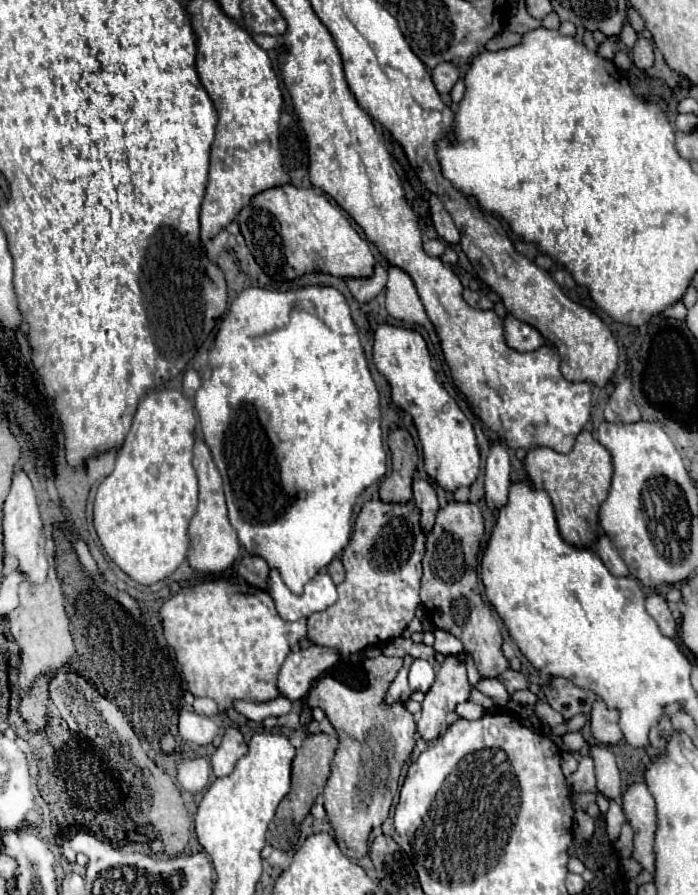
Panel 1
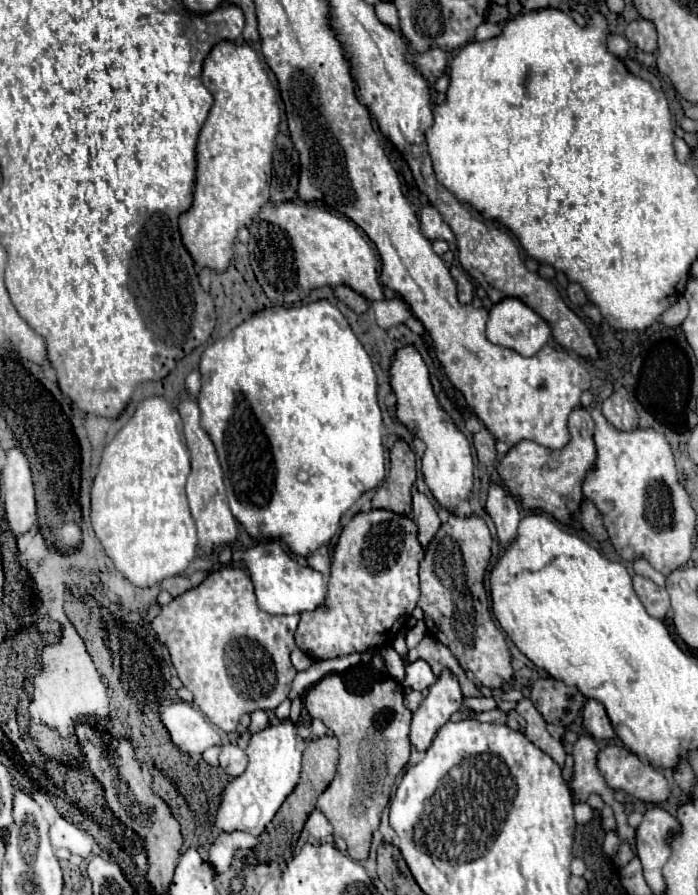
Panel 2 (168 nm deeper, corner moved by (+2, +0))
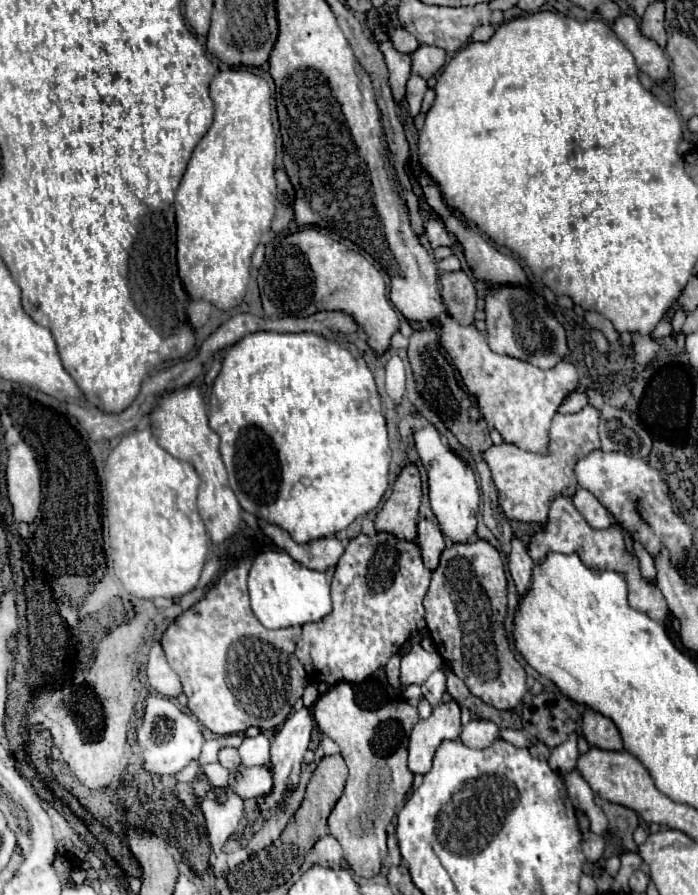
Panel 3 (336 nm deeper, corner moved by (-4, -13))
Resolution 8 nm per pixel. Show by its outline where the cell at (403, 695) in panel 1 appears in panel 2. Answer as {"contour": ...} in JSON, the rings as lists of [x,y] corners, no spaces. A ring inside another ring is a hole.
{"contour":[[[419,621],[411,631],[407,631],[407,647],[409,649],[413,649],[421,639],[423,639],[423,635],[425,635],[425,623],[423,621]]]}

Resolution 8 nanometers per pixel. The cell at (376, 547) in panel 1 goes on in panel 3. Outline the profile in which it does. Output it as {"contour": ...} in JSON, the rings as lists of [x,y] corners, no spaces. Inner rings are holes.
{"contour":[[[385,532],[353,538],[333,574],[333,612],[319,622],[305,624],[303,636],[297,642],[295,654],[309,680],[329,686],[339,682],[357,684],[385,666],[417,628],[417,620],[423,618],[421,602],[429,580],[431,572],[423,566],[421,550],[415,542],[399,540]]]}

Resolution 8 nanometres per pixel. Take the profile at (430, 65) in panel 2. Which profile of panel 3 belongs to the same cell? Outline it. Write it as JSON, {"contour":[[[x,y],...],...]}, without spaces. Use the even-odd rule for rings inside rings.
{"contour":[[[419,46],[411,58],[413,58],[413,74],[427,80],[445,66],[447,54],[435,46]]]}

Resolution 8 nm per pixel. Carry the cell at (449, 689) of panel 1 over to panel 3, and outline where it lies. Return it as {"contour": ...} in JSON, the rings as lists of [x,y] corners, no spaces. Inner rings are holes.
{"contour":[[[447,702],[433,708],[433,714],[411,732],[409,740],[409,770],[413,774],[427,774],[437,746],[443,740],[457,740],[461,732],[461,710],[457,702]]]}

